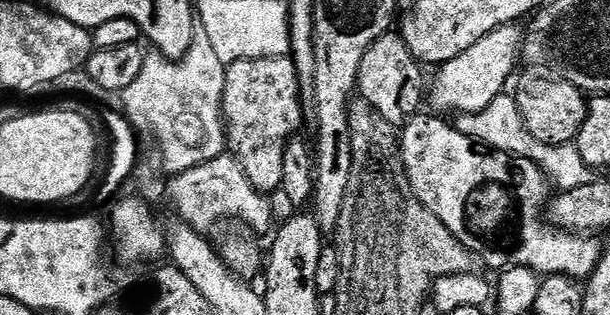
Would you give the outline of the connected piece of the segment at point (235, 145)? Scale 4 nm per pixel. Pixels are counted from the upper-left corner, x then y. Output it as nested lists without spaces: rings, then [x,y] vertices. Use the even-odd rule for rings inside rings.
[[[290,56],[245,59],[226,66],[223,128],[230,156],[243,168],[258,193],[271,195],[283,184],[281,167],[287,142],[296,136],[305,106],[299,99],[299,80]]]

